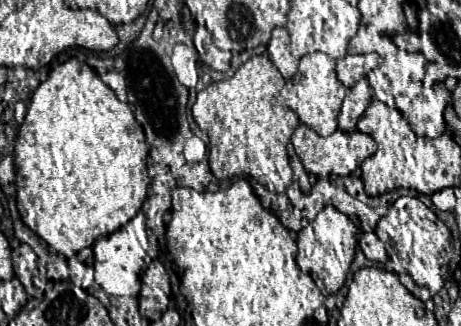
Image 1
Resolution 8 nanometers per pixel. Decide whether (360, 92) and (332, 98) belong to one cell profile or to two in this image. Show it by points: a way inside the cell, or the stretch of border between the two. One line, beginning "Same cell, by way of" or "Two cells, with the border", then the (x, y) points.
Two cells, with the border (339, 129), (338, 116), (345, 95), (347, 94), (347, 89)

